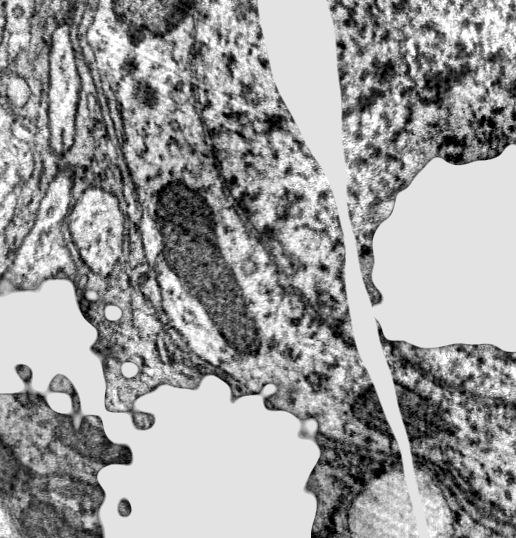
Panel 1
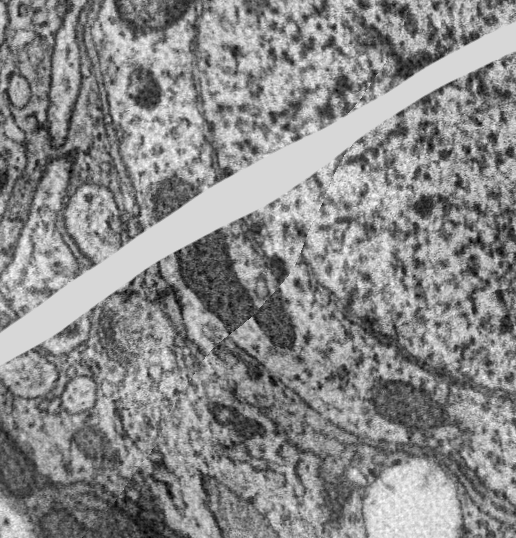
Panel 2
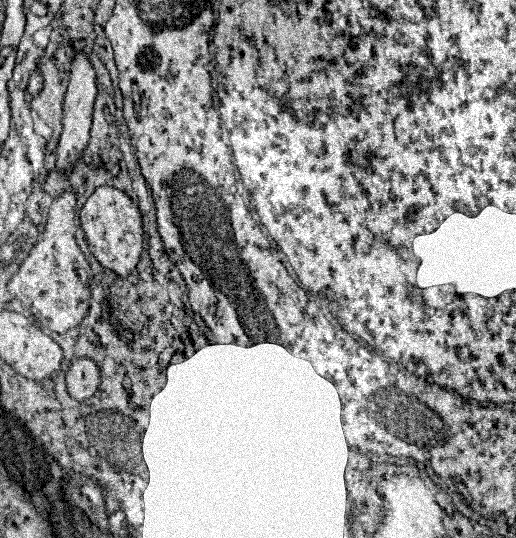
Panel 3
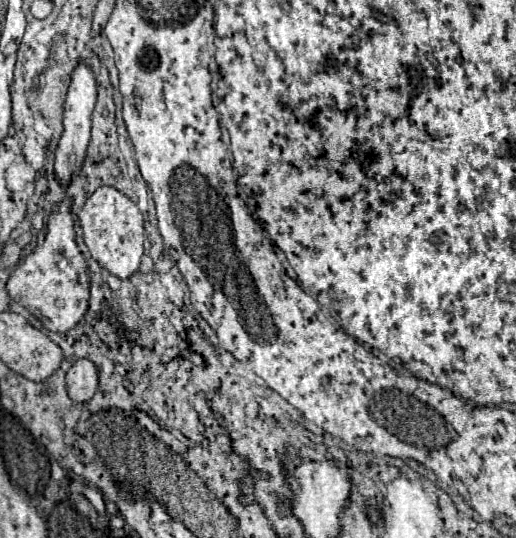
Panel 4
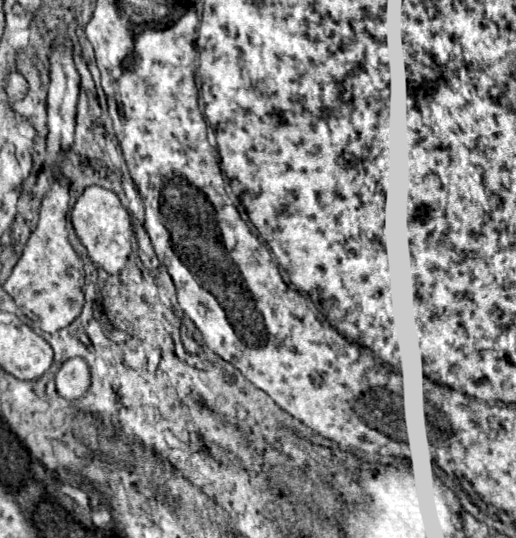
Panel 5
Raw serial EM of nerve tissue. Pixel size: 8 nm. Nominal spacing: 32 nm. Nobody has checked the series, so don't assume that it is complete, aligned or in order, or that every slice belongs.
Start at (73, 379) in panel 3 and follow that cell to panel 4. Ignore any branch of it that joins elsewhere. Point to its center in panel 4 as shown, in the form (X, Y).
(82, 379)

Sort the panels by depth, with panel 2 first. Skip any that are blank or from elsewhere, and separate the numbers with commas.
2, 1, 5, 3, 4

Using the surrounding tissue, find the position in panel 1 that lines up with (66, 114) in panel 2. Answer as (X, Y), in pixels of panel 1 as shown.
(67, 115)

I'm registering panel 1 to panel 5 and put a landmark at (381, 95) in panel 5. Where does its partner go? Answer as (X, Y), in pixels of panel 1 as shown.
(417, 85)

